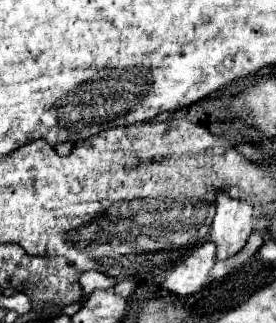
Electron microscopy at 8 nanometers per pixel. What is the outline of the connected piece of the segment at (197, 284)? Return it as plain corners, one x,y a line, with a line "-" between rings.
208,241
168,273
164,287
176,295
198,293
206,285
208,273
214,263
216,263
216,245

